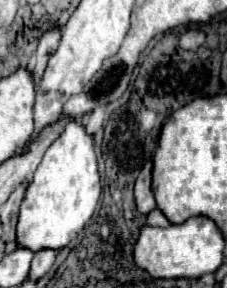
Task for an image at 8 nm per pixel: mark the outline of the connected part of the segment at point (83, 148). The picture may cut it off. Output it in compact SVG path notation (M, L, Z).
M72 120L66 124L58 140L54 140L54 144L46 150L38 170L34 172L34 180L26 190L16 228L18 244L30 248L32 252L38 248L64 248L90 220L100 194L102 188L94 152L94 136L88 134L80 122Z

